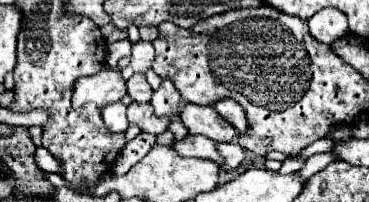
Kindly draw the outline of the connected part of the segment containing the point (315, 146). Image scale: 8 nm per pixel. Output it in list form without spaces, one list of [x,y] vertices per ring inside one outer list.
[[[320,139],[316,143],[312,143],[306,151],[300,153],[300,157],[310,157],[310,155],[316,155],[316,153],[326,153],[326,151],[332,151],[336,145],[334,139]]]

